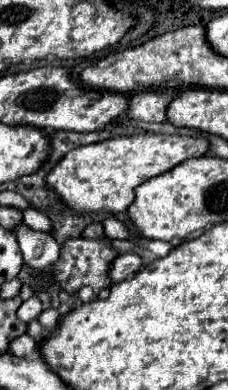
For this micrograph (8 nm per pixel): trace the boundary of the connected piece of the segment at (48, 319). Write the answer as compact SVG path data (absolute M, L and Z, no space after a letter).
M43 310L37 320L41 322L43 328L47 328L47 332L53 332L57 326L57 320L59 320L59 312L57 310Z

